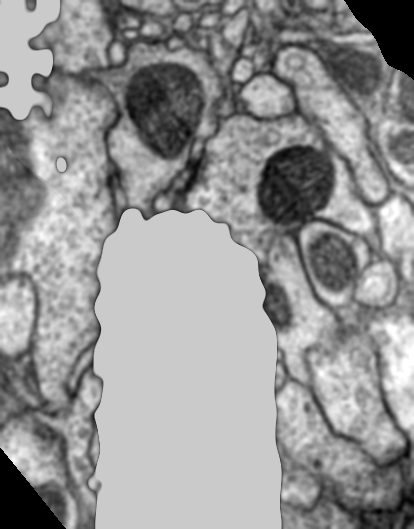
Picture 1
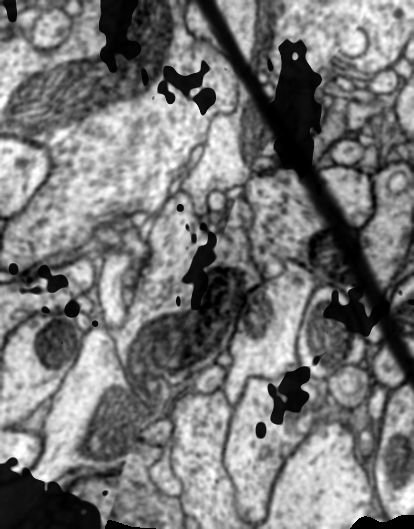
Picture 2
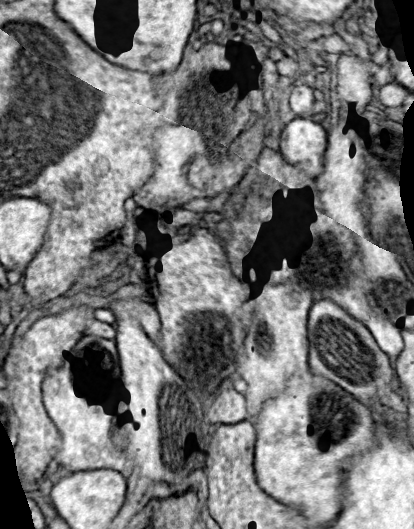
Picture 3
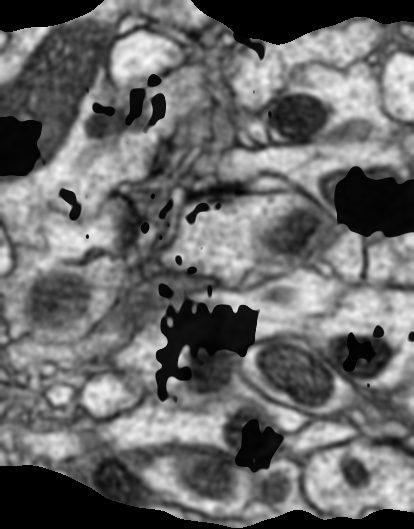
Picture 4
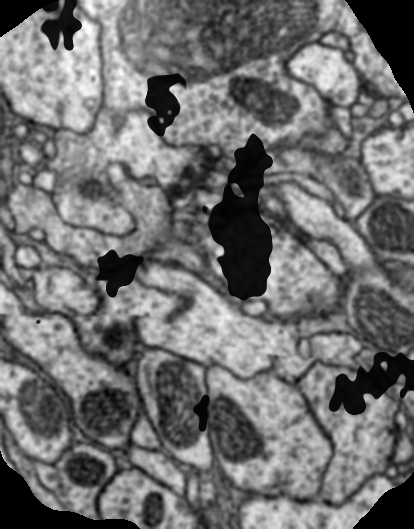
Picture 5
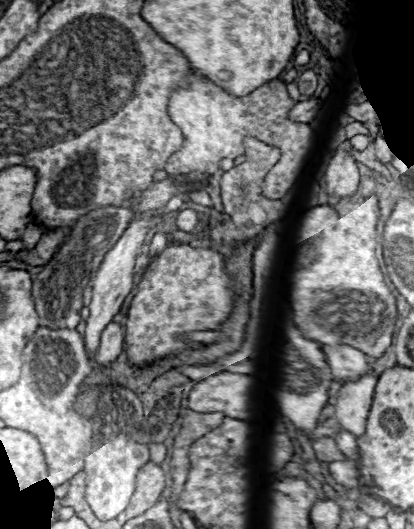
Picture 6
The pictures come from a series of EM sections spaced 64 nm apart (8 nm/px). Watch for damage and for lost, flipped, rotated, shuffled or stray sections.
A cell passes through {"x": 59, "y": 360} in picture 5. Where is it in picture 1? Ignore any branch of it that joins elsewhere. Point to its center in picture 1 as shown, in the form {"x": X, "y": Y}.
{"x": 342, "y": 124}

